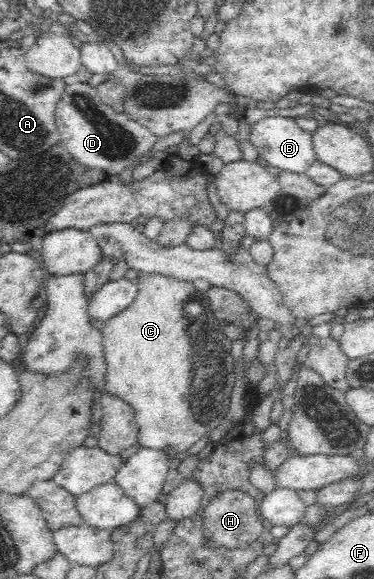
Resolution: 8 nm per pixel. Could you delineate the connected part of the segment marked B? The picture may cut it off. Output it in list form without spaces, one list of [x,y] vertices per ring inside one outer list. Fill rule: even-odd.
[[[267,116],[251,125],[250,142],[262,159],[272,166],[292,174],[306,174],[317,161],[312,144],[312,132],[301,129],[291,117]]]

